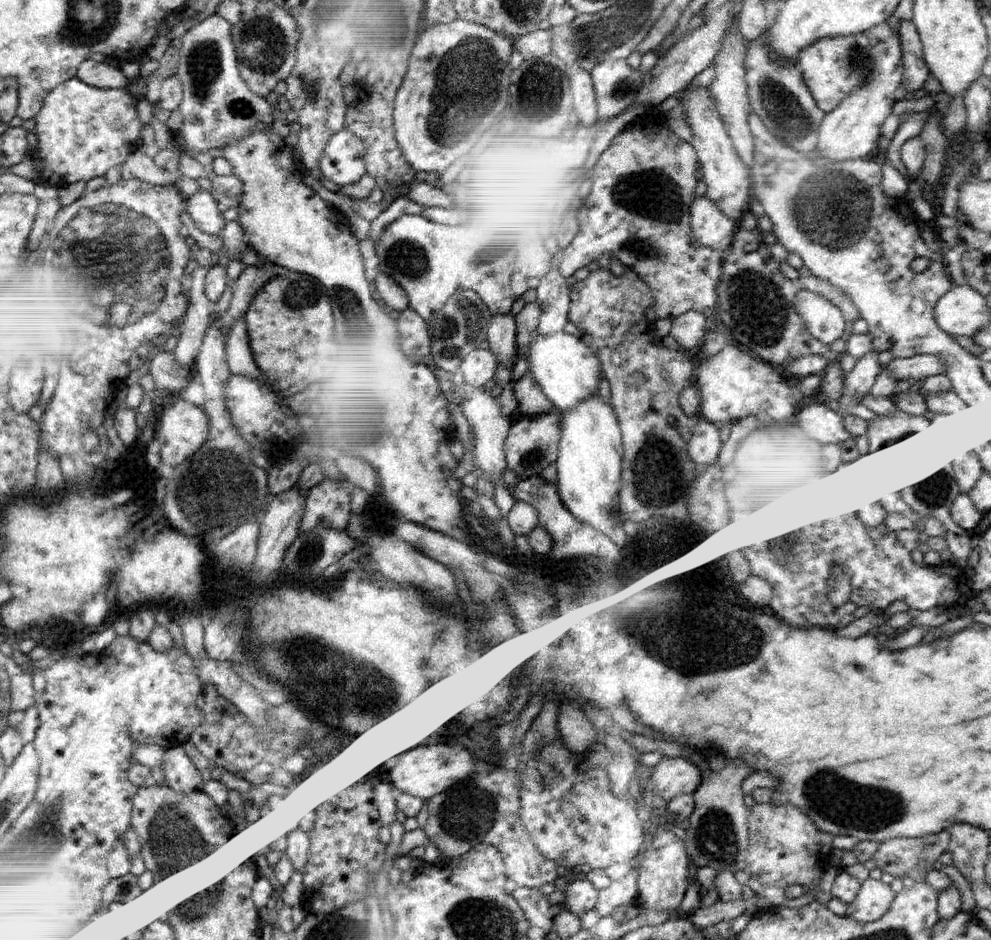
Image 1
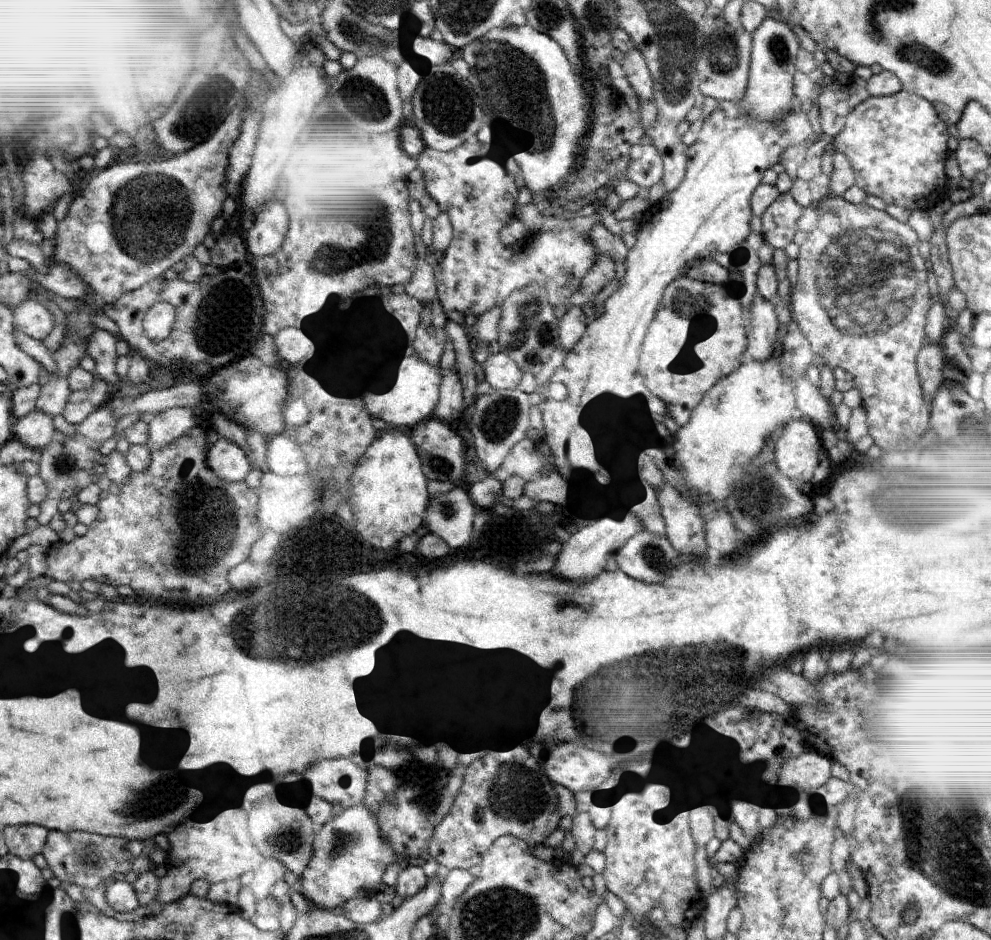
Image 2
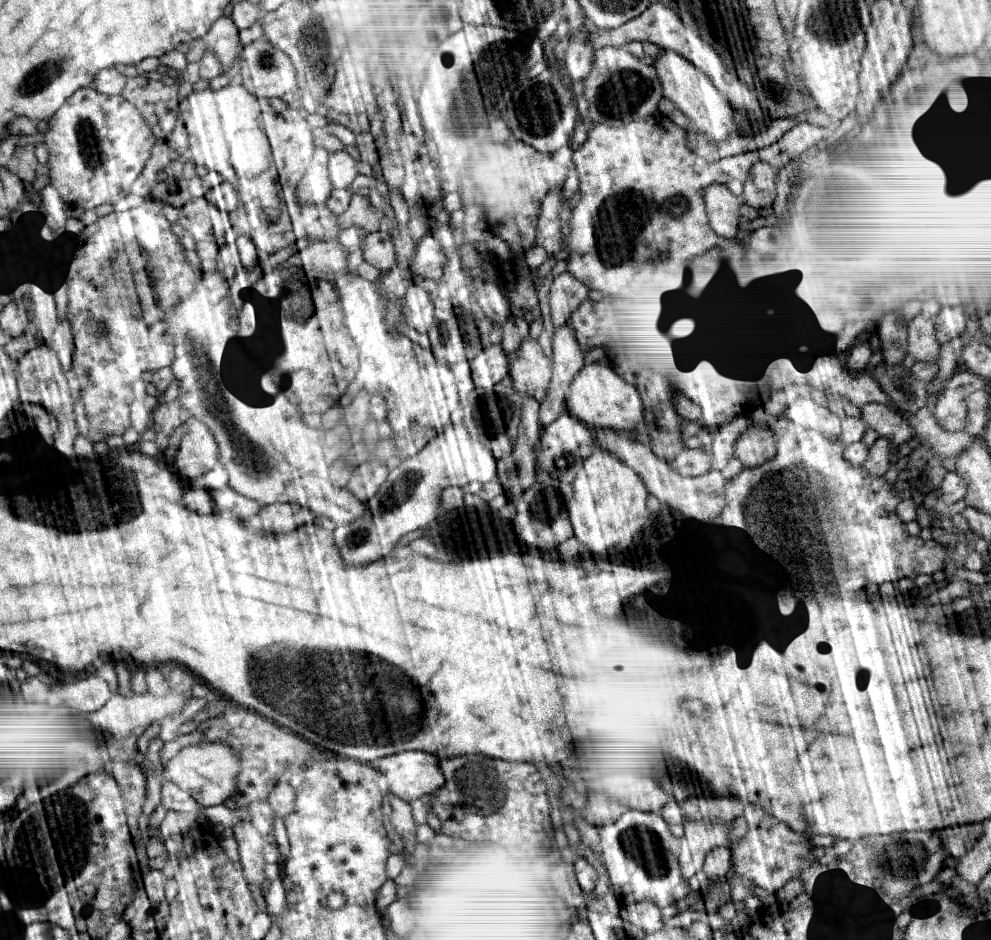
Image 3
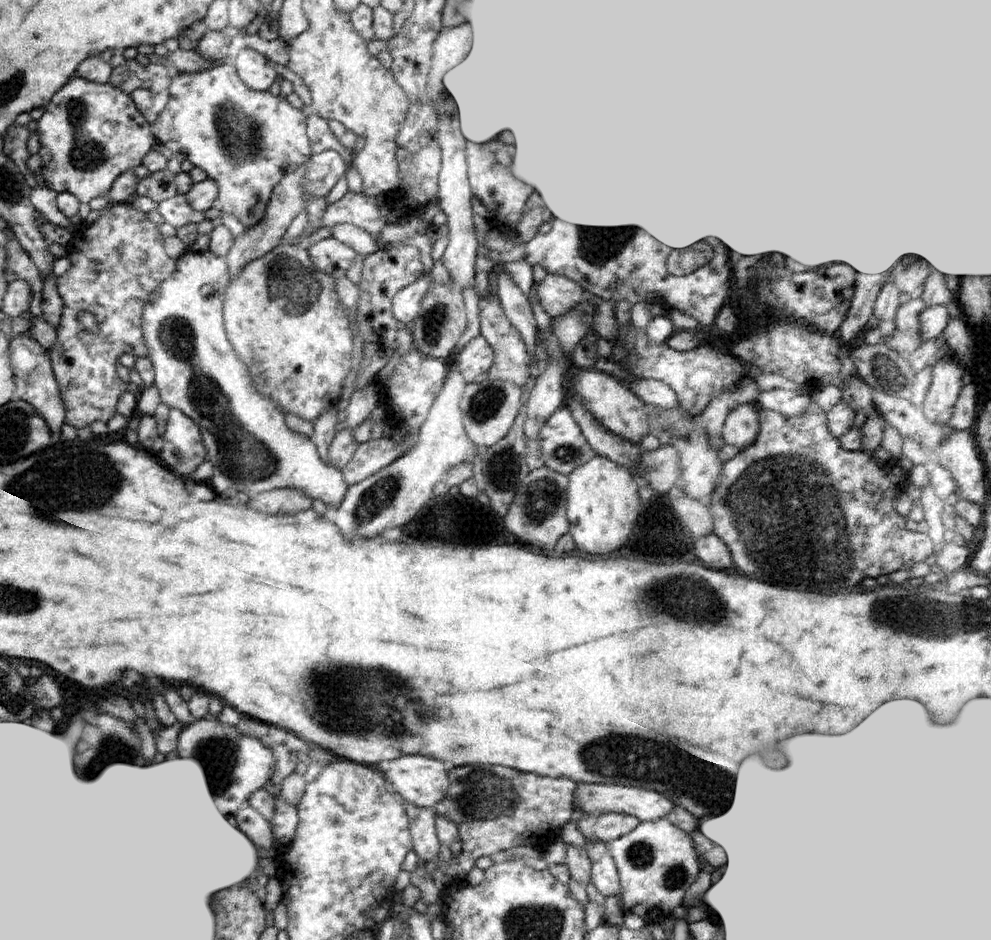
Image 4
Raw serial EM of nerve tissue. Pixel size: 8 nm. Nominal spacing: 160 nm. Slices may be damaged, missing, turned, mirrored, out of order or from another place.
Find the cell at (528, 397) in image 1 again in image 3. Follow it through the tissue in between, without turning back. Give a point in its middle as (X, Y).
(531, 370)

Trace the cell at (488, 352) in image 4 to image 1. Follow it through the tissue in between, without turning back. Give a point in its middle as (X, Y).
(479, 368)

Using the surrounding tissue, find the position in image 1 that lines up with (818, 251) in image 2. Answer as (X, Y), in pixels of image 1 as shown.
(164, 237)

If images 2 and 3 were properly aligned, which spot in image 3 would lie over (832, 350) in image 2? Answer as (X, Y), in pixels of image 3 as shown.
(158, 350)

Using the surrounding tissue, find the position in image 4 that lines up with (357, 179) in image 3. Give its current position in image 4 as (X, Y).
(344, 174)

